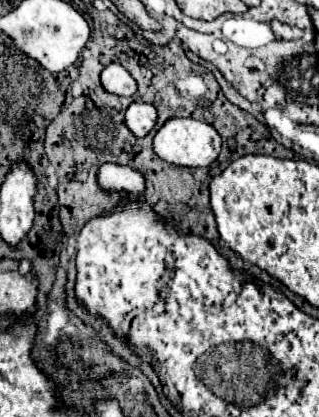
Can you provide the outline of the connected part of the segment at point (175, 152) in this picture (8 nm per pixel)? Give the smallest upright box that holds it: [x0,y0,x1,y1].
[153,119,221,167]

